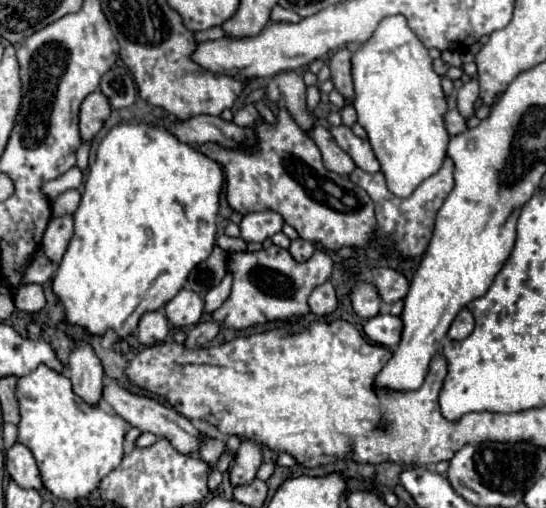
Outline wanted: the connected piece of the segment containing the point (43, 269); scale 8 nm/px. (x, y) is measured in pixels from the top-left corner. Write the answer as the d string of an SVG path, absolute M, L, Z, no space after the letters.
M39 250L35 254L35 260L31 262L29 270L23 276L23 282L35 282L35 284L43 284L47 282L51 276L55 274L55 264L51 264L51 260L47 260L45 252Z

